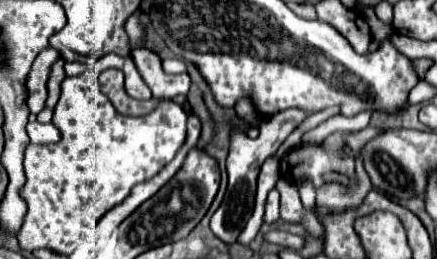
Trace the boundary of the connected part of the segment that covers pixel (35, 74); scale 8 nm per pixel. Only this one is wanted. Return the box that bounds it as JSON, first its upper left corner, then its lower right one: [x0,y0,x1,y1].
[26,47,58,113]

